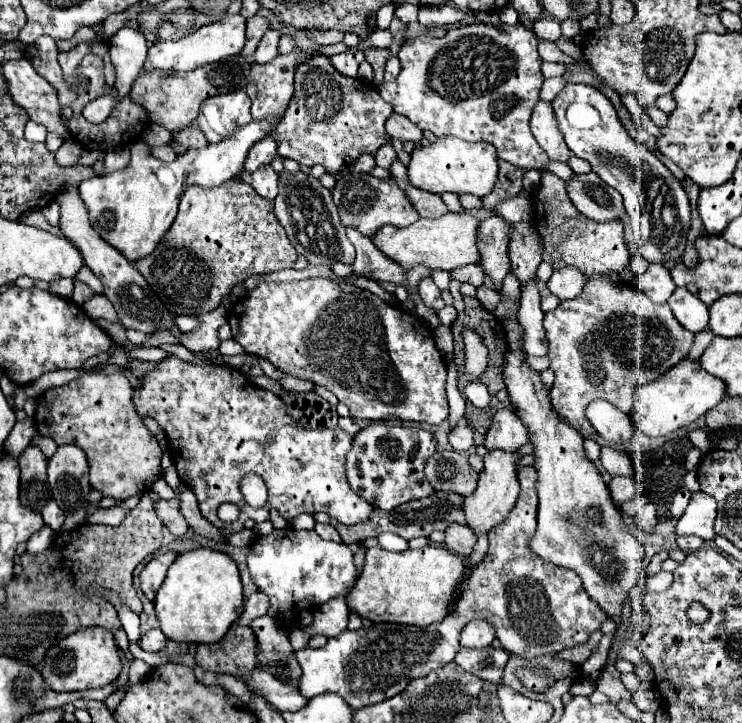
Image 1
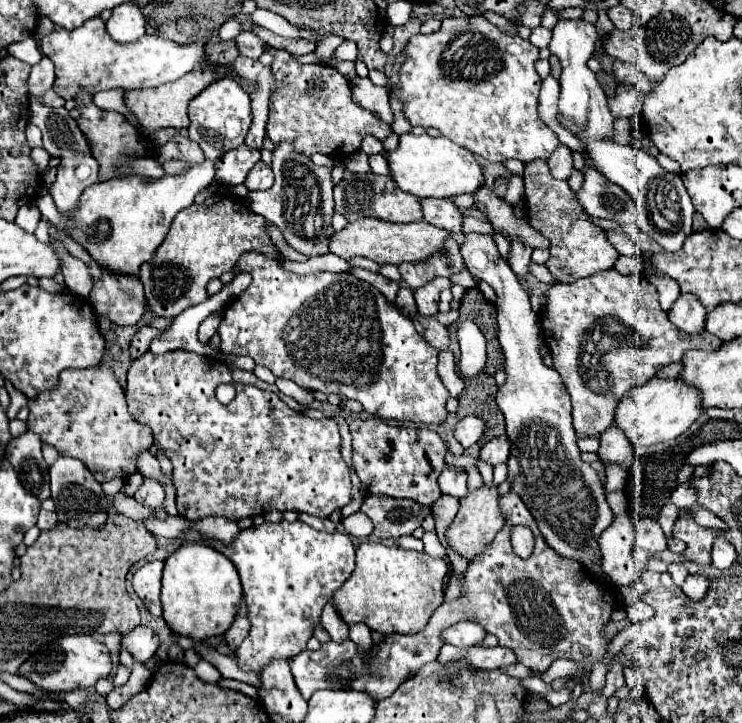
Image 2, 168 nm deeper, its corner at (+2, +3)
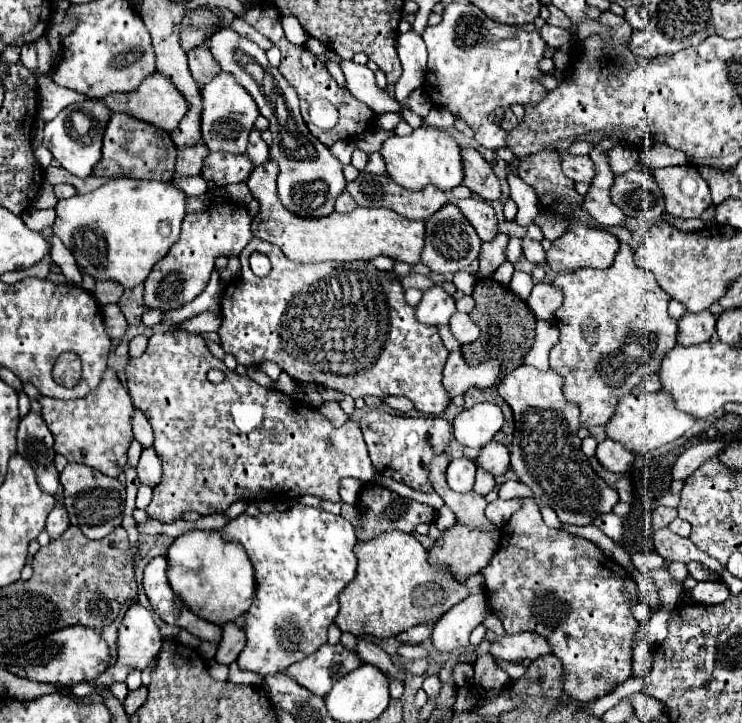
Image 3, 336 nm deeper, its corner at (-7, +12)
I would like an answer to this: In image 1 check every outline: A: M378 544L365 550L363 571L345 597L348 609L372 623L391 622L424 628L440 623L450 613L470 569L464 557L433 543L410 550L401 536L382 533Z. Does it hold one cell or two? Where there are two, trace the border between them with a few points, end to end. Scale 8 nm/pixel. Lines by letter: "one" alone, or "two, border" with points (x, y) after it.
A: two, border (378, 545), (392, 551), (408, 549)

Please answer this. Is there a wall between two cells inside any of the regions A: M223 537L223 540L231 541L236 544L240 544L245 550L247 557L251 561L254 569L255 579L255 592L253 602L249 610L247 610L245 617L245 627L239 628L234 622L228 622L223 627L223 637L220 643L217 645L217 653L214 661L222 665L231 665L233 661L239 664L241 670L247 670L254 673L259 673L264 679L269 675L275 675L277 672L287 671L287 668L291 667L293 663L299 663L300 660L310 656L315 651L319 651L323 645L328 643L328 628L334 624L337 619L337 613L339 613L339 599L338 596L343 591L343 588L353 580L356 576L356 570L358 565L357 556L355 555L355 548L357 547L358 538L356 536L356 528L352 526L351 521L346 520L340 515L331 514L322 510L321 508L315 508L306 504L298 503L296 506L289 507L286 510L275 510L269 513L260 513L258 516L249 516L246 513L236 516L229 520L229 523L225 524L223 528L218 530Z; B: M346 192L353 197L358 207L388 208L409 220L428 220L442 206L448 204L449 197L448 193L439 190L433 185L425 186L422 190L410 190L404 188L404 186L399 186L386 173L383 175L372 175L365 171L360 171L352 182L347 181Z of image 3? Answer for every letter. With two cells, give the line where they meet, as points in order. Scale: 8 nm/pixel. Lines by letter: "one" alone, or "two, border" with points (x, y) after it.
A: two, border (244, 628), (246, 640), (236, 660)
B: one

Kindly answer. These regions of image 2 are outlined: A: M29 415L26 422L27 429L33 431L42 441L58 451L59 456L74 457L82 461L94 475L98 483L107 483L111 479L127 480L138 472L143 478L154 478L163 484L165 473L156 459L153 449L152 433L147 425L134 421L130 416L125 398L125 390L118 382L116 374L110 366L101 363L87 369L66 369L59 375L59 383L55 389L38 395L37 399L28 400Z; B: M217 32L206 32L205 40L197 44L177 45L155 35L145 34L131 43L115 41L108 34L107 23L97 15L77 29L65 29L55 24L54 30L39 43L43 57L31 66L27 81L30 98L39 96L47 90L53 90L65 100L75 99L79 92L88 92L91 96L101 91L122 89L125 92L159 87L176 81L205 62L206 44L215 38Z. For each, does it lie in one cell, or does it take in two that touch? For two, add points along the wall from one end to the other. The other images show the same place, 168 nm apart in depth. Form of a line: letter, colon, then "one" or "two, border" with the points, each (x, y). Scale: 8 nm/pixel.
A: two, border (151, 450), (143, 450), (136, 457), (137, 471)
B: two, border (43, 55), (54, 65), (52, 88)

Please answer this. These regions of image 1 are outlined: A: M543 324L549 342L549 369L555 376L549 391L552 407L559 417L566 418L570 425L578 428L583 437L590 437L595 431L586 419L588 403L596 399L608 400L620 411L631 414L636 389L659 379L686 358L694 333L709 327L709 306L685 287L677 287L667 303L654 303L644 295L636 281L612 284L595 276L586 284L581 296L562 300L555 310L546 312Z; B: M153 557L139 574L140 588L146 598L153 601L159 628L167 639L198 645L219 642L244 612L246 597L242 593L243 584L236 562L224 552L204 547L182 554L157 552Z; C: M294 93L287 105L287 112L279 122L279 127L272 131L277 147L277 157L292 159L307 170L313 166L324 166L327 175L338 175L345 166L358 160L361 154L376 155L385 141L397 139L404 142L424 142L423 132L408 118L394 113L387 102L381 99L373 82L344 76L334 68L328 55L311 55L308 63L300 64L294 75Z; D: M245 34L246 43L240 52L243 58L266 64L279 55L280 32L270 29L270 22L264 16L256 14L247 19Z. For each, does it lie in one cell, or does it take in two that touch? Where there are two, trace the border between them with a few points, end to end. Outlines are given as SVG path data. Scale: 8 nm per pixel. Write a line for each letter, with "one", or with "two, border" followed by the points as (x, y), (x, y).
A: two, border (667, 302), (671, 313), (693, 333)
B: two, border (179, 554), (167, 568), (166, 575), (155, 592), (153, 601)
C: two, border (393, 112), (384, 124), (385, 131), (390, 139)
D: two, border (269, 29), (259, 40), (251, 58)

